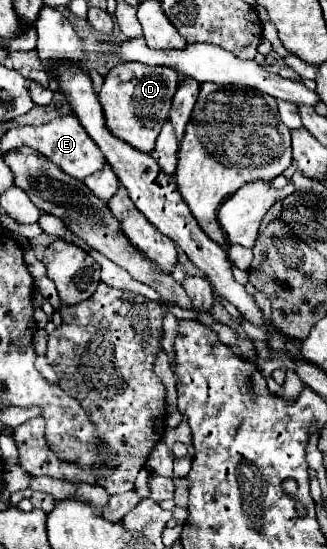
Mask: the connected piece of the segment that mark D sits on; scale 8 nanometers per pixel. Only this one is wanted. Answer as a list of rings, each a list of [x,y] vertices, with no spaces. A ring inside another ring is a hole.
[[[124,62],[112,68],[104,80],[98,100],[104,108],[104,120],[112,136],[150,154],[160,134],[160,124],[168,120],[172,96],[178,88],[178,74],[166,66],[144,66],[138,62]]]

